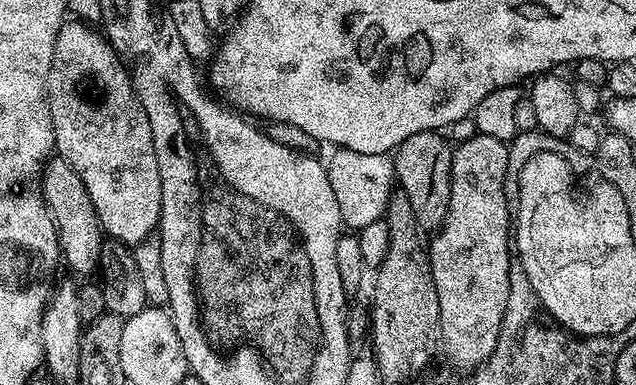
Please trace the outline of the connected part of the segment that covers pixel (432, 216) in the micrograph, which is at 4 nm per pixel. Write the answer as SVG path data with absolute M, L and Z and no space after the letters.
M433 130L417 132L417 136L409 136L409 140L402 142L393 151L398 189L405 196L409 196L409 204L413 204L413 216L424 231L438 230L449 212L452 153L452 143L442 133Z

